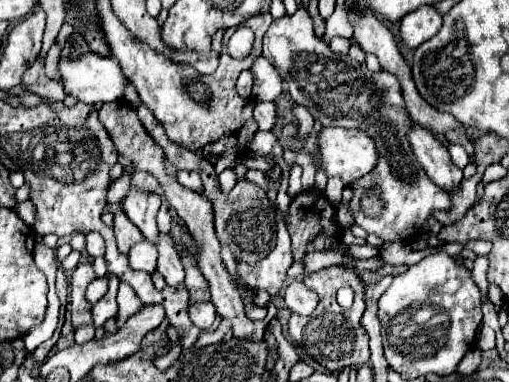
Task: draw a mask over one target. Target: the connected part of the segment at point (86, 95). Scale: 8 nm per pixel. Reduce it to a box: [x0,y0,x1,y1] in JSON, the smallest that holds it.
[60,51,130,105]

